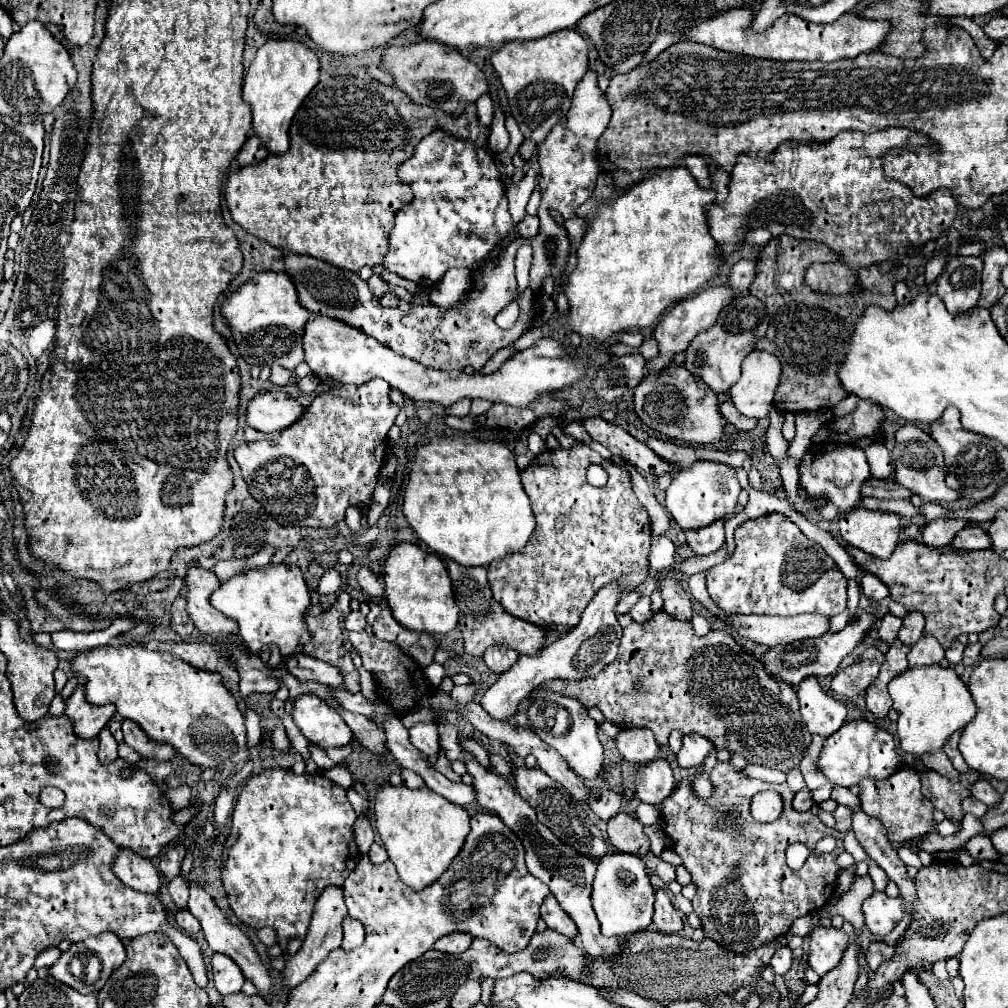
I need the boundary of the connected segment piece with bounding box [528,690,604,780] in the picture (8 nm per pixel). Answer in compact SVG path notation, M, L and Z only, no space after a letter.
M538 692L538 698L534 704L530 704L528 718L532 720L534 732L552 748L556 748L562 758L568 762L568 766L580 774L584 780L596 780L604 774L604 748L598 740L598 724L586 714L586 708L566 696L558 696L554 692Z

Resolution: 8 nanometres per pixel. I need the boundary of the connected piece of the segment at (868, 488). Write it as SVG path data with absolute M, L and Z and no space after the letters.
M892 476L886 478L886 480L868 478L866 484L862 486L862 494L864 494L864 496L876 496L876 498L880 498L880 500L890 500L890 498L910 500L910 498L912 498L912 492L908 492L908 488L896 484Z

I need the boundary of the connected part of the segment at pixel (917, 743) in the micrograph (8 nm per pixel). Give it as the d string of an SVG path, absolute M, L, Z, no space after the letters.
M938 664L908 668L888 684L888 692L898 712L900 748L916 756L940 750L952 732L964 728L976 716L974 700L964 682L952 668L942 668Z

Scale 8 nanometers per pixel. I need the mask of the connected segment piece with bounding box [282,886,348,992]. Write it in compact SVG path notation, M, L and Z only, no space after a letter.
M328 886L316 906L314 906L314 914L312 914L312 922L310 922L310 928L308 928L308 934L302 942L302 948L296 952L296 954L286 954L286 966L282 970L282 988L284 992L290 992L292 988L296 988L298 984L302 984L310 974L312 970L328 956L328 952L332 948L340 948L342 946L342 920L346 918L346 904L344 904L344 896L342 896L342 888L338 886Z

